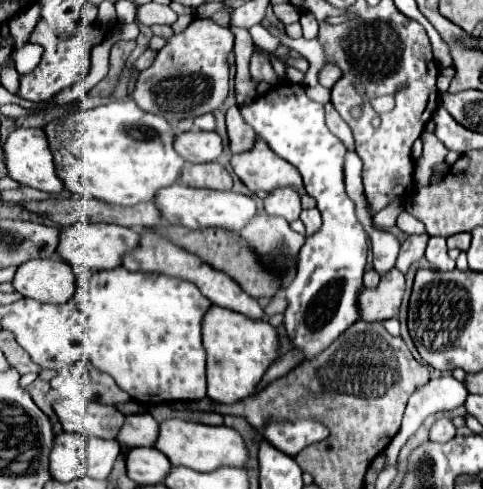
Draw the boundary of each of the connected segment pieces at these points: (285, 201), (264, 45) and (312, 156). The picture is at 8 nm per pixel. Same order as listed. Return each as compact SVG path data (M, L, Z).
M283 187L283 189L275 189L271 191L265 199L265 211L269 215L279 215L279 217L285 217L289 223L299 219L299 213L301 213L301 199L299 199L299 193L291 187Z
M260 24L252 26L248 29L253 43L260 48L272 53L280 45L280 41L272 36L263 26Z
M283 81L273 85L265 95L257 97L253 103L241 107L243 119L253 127L253 131L267 141L267 145L285 161L295 165L303 177L303 185L307 193L317 201L317 209L321 211L323 225L315 235L309 235L305 239L305 245L299 251L299 263L297 263L297 275L293 283L287 287L287 309L283 313L283 325L287 331L287 337L291 339L293 347L303 353L303 361L313 359L321 351L327 349L347 327L351 327L359 313L357 313L357 295L363 287L363 269L367 259L367 233L363 231L361 223L355 217L355 205L345 193L343 185L343 157L347 153L345 145L327 129L325 125L325 111L323 105L317 101L311 101L301 85L295 85L291 81Z

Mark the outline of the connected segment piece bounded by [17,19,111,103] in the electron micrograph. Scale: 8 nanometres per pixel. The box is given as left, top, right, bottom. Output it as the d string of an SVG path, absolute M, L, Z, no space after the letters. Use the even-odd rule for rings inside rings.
M41 19L37 23L37 27L33 29L33 33L29 35L27 43L43 45L45 53L43 53L41 63L31 73L19 75L17 97L25 99L25 101L31 101L31 103L41 103L41 101L53 97L55 93L59 93L61 89L71 87L73 83L77 83L83 77L87 77L89 69L91 69L91 49L99 43L99 39L101 39L99 35L109 35L109 33L111 33L111 27L103 27L103 25L91 23L91 25L81 25L77 29L77 33L73 33L69 37L61 37L49 21Z

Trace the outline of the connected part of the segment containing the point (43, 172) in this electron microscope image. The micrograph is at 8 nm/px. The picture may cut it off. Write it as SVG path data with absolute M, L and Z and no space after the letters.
M25 127L15 129L3 143L3 161L5 161L7 175L21 185L35 187L47 193L61 193L65 189L63 181L59 181L59 177L55 175L53 155L43 129L25 129Z

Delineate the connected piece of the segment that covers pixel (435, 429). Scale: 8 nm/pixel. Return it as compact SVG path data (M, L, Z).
M443 417L443 419L433 423L433 427L429 431L429 441L433 441L433 443L447 443L451 437L455 437L455 427L453 427L451 419Z

